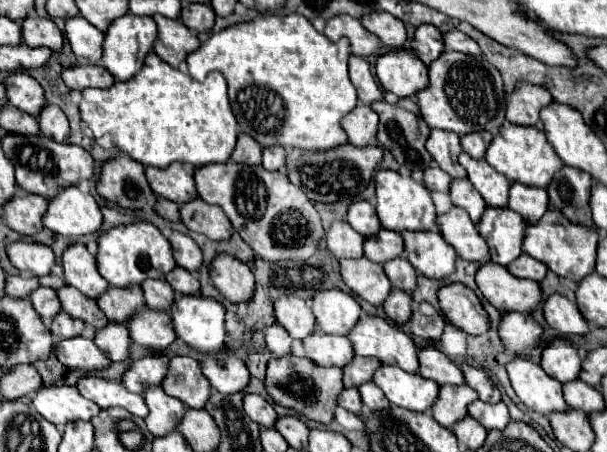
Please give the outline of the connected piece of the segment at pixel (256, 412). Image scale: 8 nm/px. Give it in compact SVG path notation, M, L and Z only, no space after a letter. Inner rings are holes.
M246 394L244 396L244 410L262 428L274 428L276 426L278 414L272 408L272 404L268 404L262 396L258 396L258 394Z

